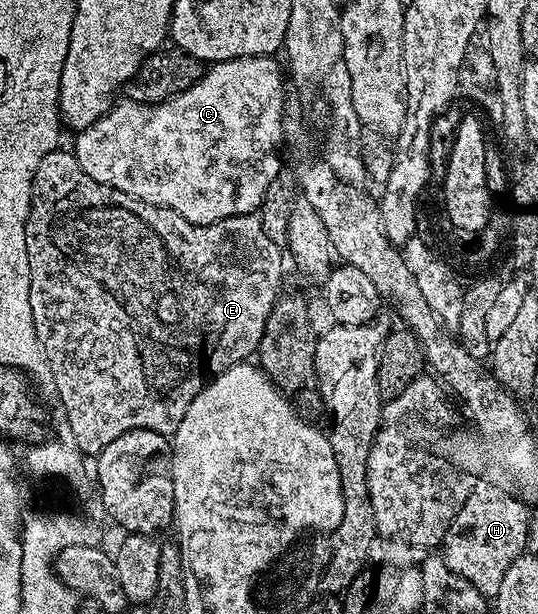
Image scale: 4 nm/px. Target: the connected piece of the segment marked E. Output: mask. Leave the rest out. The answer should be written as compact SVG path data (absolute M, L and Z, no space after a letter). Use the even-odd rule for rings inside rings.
M58 150L47 154L47 158L43 158L43 162L39 162L39 170L35 170L33 201L31 202L31 210L27 218L27 260L31 262L31 318L35 322L35 334L39 338L42 350L45 352L45 361L49 364L51 381L53 380L54 386L57 387L57 396L61 399L62 406L65 407L65 420L69 423L66 424L67 430L73 435L73 440L76 442L79 451L86 457L95 458L104 448L111 446L111 442L115 442L115 438L119 438L135 428L146 428L152 432L160 432L162 434L176 432L179 422L183 422L183 414L187 414L187 406L191 406L193 399L205 389L206 384L213 377L221 372L226 372L231 366L248 361L256 353L259 342L263 338L265 323L273 309L273 303L277 301L278 295L282 291L281 252L283 256L282 245L271 242L271 238L267 238L267 233L263 231L263 222L260 215L248 212L242 216L232 216L214 224L192 224L187 222L187 218L179 218L179 214L175 214L175 210L151 206L139 198L131 198L131 194L123 194L123 190L115 190L111 186L103 186L103 182L95 182L95 178L91 178L91 174L87 174L87 170L83 170L83 166L79 166L77 157L72 151L64 152L64 150Z

